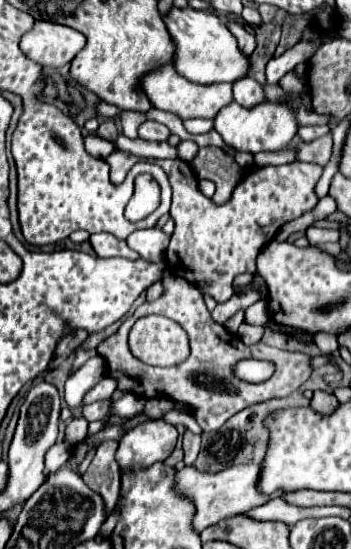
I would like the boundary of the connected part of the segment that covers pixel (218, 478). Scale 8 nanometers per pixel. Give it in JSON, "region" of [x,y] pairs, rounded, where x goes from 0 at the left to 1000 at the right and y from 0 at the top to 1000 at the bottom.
{"region":[[[667,847],[650,851],[638,858],[621,862],[575,862],[558,851],[524,851],[507,858],[507,887],[553,909],[558,920],[558,942],[553,942],[553,960],[564,960],[564,967],[575,967],[581,960],[593,960],[598,953],[621,953],[621,945],[632,942],[655,942],[655,938],[678,938],[678,934],[701,934],[724,923],[741,923],[752,916],[764,916],[769,909],[803,905],[803,894],[786,894],[775,902],[758,902],[735,891],[735,876],[741,876],[741,858],[746,847]]]}

